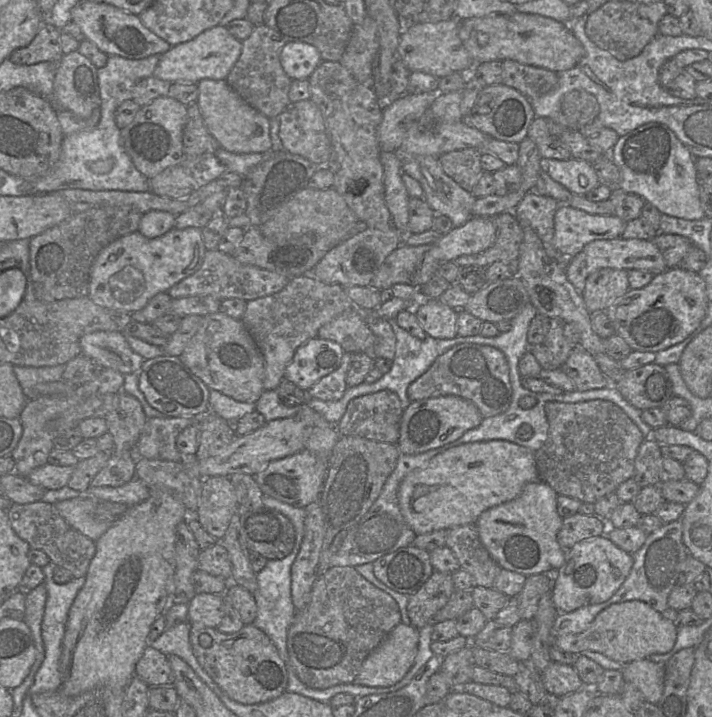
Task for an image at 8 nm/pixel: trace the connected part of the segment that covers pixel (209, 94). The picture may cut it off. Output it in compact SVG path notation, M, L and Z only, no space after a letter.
M202 79L197 83L200 108L205 125L219 147L235 153L271 151L270 118L249 105L225 80Z

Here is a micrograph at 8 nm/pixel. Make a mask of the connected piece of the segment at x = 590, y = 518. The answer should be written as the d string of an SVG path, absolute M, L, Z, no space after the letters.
M577 512L563 518L557 541L566 551L584 539L600 536L603 533L608 537L608 527L608 523L596 514L583 515Z

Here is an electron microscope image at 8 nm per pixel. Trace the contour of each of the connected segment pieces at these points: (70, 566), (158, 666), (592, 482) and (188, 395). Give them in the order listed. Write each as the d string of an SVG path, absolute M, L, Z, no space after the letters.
M42 500L28 503L13 503L7 511L10 524L16 534L28 542L30 548L41 550L57 566L69 570L73 578L85 577L96 553L95 541L72 528L58 513L54 504Z
M149 645L136 664L135 676L149 687L173 686L173 672L167 655Z
M598 399L577 403L553 401L545 404L545 413L549 423L548 438L535 452L535 463L540 480L547 483L558 495L595 504L602 497L615 493L620 484L634 477L635 458L645 437L616 404Z
M161 356L145 360L138 373L139 389L155 410L167 417L199 418L209 410L209 388L181 361L180 357Z

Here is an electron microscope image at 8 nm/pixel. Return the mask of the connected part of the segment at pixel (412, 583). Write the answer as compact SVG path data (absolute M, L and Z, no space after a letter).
M414 545L386 554L372 565L378 580L396 592L407 595L414 594L434 571L430 552Z

